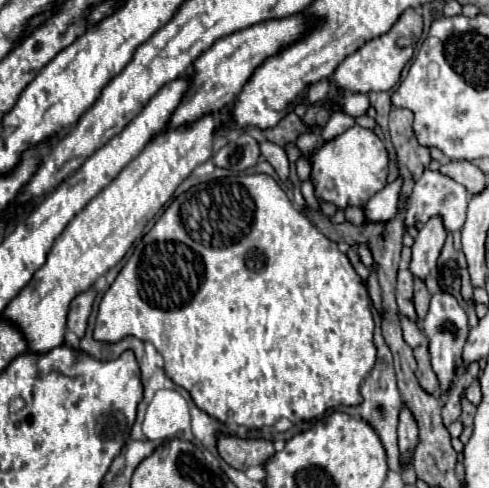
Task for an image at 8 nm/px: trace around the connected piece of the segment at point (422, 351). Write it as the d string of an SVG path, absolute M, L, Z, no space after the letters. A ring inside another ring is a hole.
M423 343L423 345L419 345L415 349L415 359L417 359L417 379L419 379L419 385L429 395L437 395L439 393L439 381L437 381L437 375L433 371L433 367L431 367L427 343Z

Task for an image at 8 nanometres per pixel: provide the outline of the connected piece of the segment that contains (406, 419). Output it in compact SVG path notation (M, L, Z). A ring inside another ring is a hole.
M403 405L401 407L401 411L399 411L399 449L401 449L401 465L407 465L407 463L403 463L403 447L411 447L411 443L415 443L415 439L417 439L417 421L415 421L415 417L413 417L413 413Z

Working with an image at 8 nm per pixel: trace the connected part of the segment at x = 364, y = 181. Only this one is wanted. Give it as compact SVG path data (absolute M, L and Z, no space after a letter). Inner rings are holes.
M353 125L339 137L325 141L319 149L309 155L311 163L311 183L315 187L315 197L333 203L337 209L365 207L367 199L387 185L389 173L389 153L383 141L365 127Z

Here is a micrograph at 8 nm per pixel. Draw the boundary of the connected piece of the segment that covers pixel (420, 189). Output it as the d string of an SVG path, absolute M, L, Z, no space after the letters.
M425 169L423 175L419 177L419 181L415 181L415 185L413 185L413 193L411 193L411 199L409 199L405 223L407 225L417 225L419 221L427 221L431 215L443 215L445 229L453 233L453 231L459 231L465 223L467 203L469 203L469 193L461 183L457 183L453 179L447 179L445 175L441 175L437 171Z

